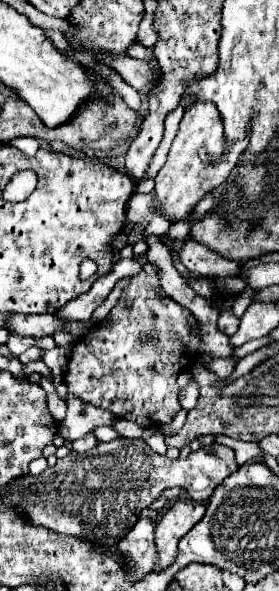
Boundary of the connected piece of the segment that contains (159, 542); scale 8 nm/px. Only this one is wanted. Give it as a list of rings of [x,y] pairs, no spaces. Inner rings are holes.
[[[177,499],[173,507],[159,519],[155,529],[155,545],[157,545],[157,561],[153,571],[163,571],[173,565],[177,557],[179,539],[197,525],[205,515],[205,505],[193,499]]]

